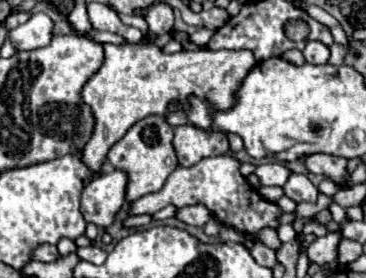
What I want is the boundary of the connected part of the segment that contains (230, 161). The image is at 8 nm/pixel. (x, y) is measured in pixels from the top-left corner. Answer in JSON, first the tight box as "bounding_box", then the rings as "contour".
{"bounding_box":[130,154,282,240],"contour":[[[230,154],[224,156],[212,156],[212,158],[204,158],[198,164],[190,166],[190,168],[178,168],[174,170],[164,188],[160,192],[154,194],[146,194],[142,196],[138,202],[132,204],[130,214],[154,214],[162,208],[166,208],[168,204],[174,206],[194,206],[194,204],[202,204],[206,206],[212,216],[228,226],[234,228],[242,234],[248,234],[256,240],[256,234],[264,228],[278,228],[280,226],[280,216],[282,216],[282,208],[266,198],[262,198],[250,184],[248,180],[240,174],[240,160],[236,160]]]}

